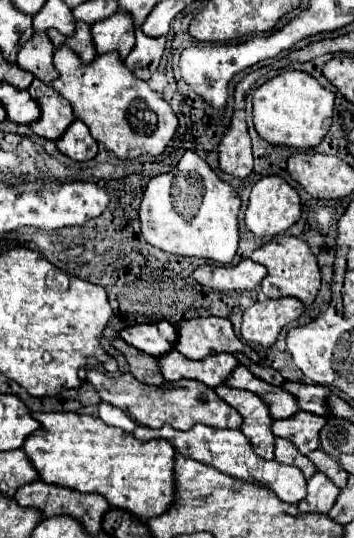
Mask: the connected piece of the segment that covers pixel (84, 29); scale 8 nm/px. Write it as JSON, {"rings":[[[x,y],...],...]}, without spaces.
{"rings":[[[78,23],[76,25],[76,31],[74,35],[70,37],[64,37],[56,31],[48,31],[48,37],[52,41],[52,45],[58,49],[58,47],[68,47],[72,49],[82,63],[92,63],[94,57],[96,57],[96,51],[94,51],[94,43],[92,43],[92,35],[90,35],[90,25],[86,23]]]}

